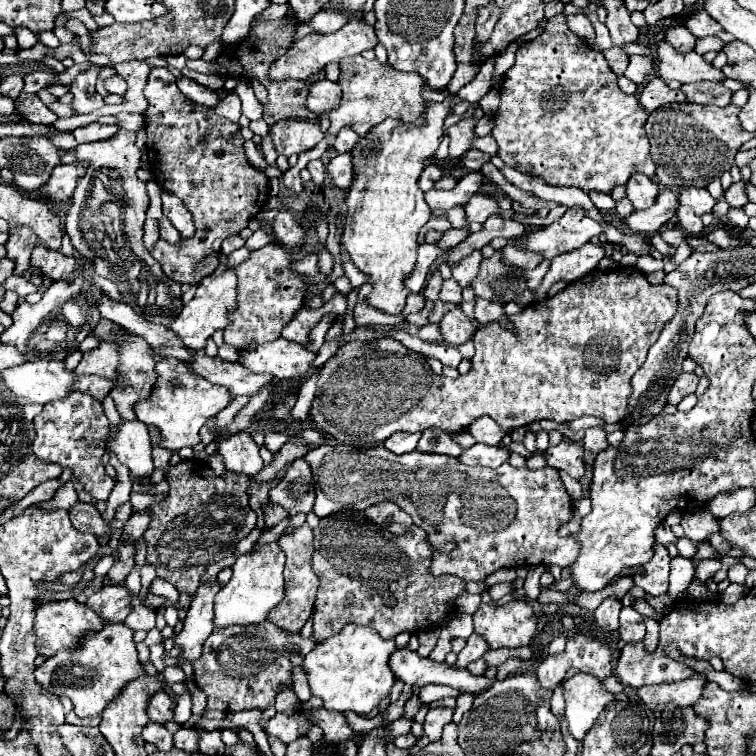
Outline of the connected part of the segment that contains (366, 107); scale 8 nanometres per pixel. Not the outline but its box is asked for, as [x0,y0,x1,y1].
[283,56,426,195]

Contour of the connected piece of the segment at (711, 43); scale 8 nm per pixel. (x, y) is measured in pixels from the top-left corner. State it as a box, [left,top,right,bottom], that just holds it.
[694,36,725,55]

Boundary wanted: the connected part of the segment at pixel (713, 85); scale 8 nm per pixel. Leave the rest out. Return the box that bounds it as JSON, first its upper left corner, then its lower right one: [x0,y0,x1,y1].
[682,82,732,106]

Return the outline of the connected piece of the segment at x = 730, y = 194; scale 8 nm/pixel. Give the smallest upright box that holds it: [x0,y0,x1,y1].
[726,182,748,208]

